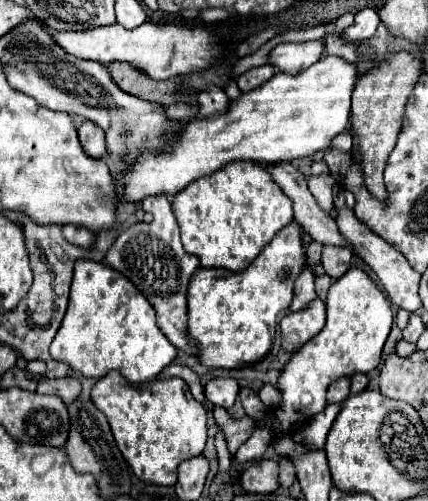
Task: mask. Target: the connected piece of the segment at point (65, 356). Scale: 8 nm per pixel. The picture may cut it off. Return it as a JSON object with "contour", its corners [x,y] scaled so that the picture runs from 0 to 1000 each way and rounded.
{"contour":[[[178,519],[159,619],[117,691],[117,711],[126,719],[159,727],[173,743],[187,743],[196,754],[238,754],[248,750],[248,743],[276,739],[299,762],[332,766],[360,758],[393,727],[402,727],[411,707],[416,699],[364,651],[360,615],[304,559],[294,559],[285,547],[271,547],[248,527],[229,527],[215,519]]]}

